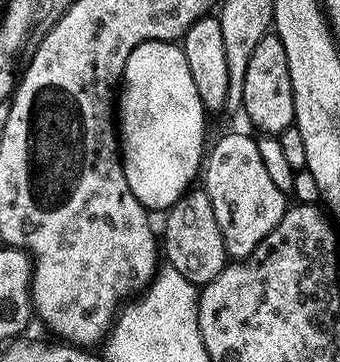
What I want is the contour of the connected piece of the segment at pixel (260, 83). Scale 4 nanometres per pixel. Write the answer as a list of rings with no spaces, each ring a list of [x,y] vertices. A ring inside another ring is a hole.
[[[274,33],[266,34],[262,41],[258,41],[258,46],[254,48],[254,53],[250,53],[250,65],[246,65],[246,82],[242,84],[242,115],[245,115],[254,126],[257,132],[279,137],[282,129],[293,126],[296,121],[294,113],[294,89],[290,85],[290,61],[286,61],[286,45]]]

